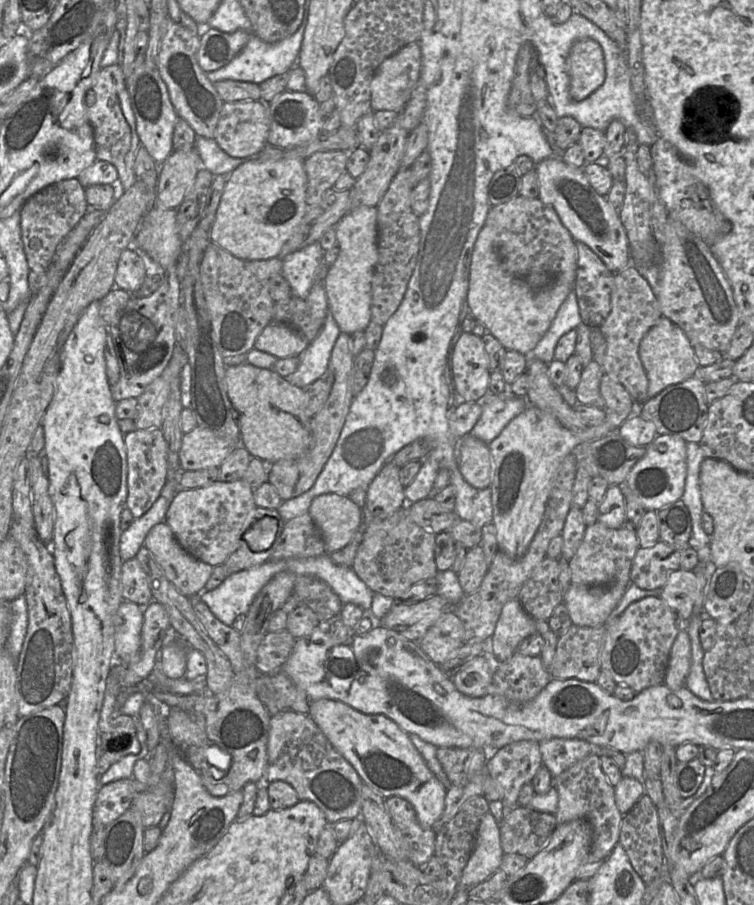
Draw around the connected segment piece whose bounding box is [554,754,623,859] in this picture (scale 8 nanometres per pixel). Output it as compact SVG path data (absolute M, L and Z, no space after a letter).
M593 754L578 761L554 778L558 793L556 821L562 824L574 819L586 819L592 827L590 852L600 859L606 859L618 843L622 814L615 802L614 787L608 782L600 765L600 755Z

